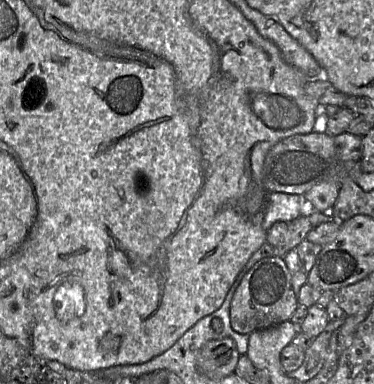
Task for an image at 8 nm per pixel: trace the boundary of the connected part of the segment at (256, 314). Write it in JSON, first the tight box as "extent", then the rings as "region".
{"extent":[230,257,297,334],"region":[[[283,257],[263,258],[247,272],[236,289],[230,305],[231,326],[240,334],[250,334],[290,320],[297,307],[291,274]]]}

